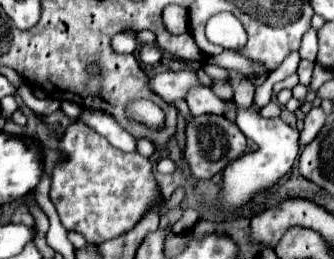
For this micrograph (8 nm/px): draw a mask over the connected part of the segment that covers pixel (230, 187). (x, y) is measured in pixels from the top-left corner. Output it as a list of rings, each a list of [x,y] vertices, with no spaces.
[[[230,72],[228,82],[234,88],[232,100],[238,104],[236,124],[244,132],[244,136],[250,136],[258,144],[256,152],[240,156],[232,164],[228,164],[224,174],[222,174],[224,176],[224,188],[220,192],[220,206],[222,206],[224,212],[240,212],[242,206],[246,202],[250,202],[256,192],[268,190],[276,180],[280,180],[290,170],[290,166],[298,158],[300,130],[284,124],[280,118],[262,118],[260,112],[252,112],[250,108],[254,104],[254,84],[248,78],[244,78],[238,72]]]

